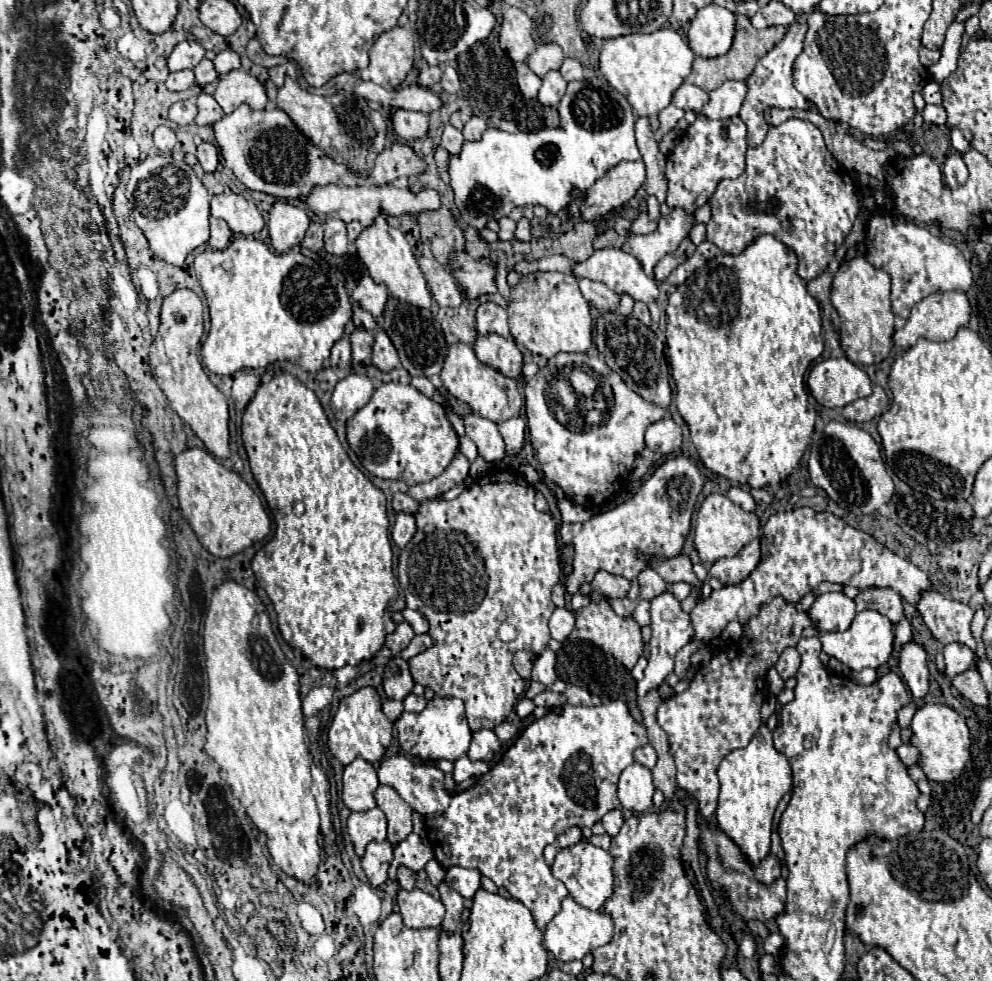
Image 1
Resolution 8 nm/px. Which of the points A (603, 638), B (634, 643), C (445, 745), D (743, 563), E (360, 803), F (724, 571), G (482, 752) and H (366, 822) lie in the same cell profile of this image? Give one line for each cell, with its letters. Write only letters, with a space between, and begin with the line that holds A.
A B
C
D F
E
G
H

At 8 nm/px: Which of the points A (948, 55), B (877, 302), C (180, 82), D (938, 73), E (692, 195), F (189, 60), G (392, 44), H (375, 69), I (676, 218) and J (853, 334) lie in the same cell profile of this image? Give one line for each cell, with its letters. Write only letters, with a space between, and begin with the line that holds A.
A D
B J
C
E
F
G H
I

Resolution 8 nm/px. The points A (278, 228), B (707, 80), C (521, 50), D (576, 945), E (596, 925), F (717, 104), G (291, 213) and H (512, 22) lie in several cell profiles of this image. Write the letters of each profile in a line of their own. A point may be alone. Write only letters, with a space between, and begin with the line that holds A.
A G
B
C H
D E
F

